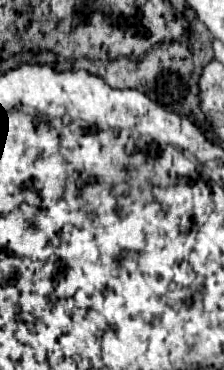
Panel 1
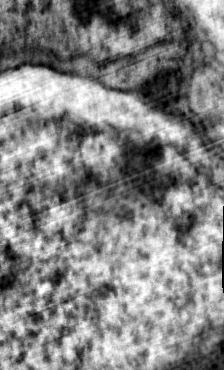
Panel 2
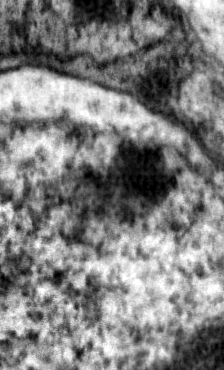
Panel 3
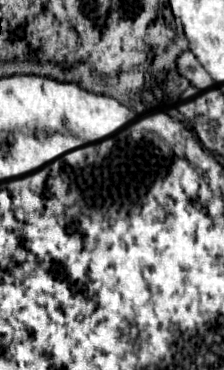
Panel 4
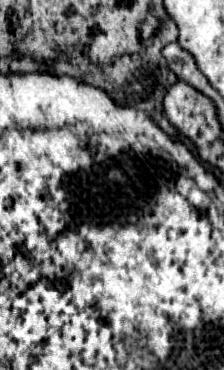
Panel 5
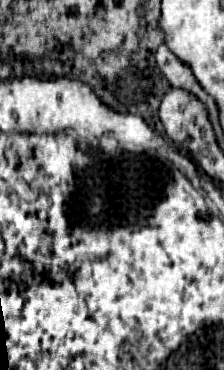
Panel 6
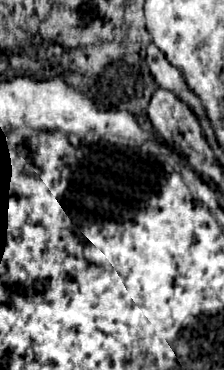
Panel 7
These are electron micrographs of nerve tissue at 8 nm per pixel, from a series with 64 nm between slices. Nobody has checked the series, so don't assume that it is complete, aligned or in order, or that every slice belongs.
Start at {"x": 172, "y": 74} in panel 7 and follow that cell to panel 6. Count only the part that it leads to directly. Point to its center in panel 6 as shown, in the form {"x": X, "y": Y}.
{"x": 180, "y": 75}

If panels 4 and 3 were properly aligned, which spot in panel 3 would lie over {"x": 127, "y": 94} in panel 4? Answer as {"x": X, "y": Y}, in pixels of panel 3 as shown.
{"x": 123, "y": 82}

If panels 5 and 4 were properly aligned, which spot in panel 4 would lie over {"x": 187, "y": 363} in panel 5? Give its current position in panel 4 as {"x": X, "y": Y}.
{"x": 186, "y": 360}

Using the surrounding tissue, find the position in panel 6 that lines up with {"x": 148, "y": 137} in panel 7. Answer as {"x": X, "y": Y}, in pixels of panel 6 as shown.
{"x": 154, "y": 144}

